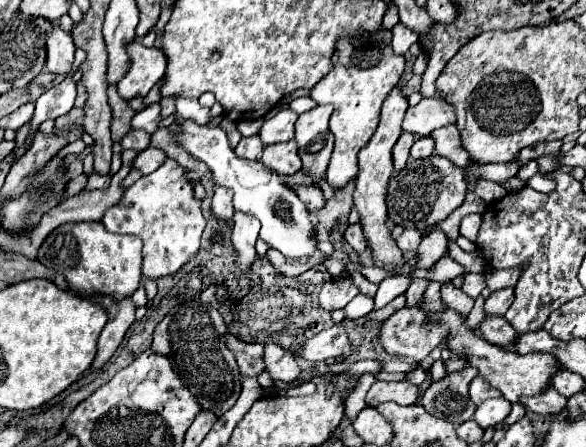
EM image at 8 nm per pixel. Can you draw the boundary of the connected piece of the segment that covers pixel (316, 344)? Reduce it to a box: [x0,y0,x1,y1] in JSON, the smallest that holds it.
[289,323,353,361]

